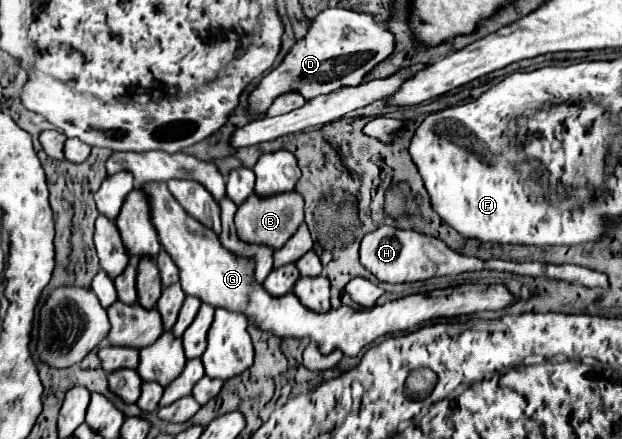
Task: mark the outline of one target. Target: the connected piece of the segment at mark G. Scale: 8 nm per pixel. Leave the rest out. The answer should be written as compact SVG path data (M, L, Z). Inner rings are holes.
M149 182L143 184L143 190L151 198L151 218L157 228L157 236L161 246L171 254L177 268L181 270L181 286L187 296L201 298L201 302L211 304L213 308L223 306L225 310L235 310L253 320L259 330L271 332L279 338L309 338L319 346L321 354L331 354L333 350L341 350L345 356L355 358L365 346L375 342L379 336L413 330L423 322L437 318L451 318L461 314L475 314L485 310L499 310L513 302L513 296L505 286L481 286L481 284L463 284L445 290L433 290L425 294L413 294L407 298L399 298L387 302L383 306L373 306L371 310L353 310L349 306L341 306L337 310L329 310L325 314L315 314L313 310L303 308L299 298L293 292L283 296L271 296L255 280L255 258L237 256L227 250L219 242L219 234L207 230L199 220L191 218L179 202L171 196L165 184Z

